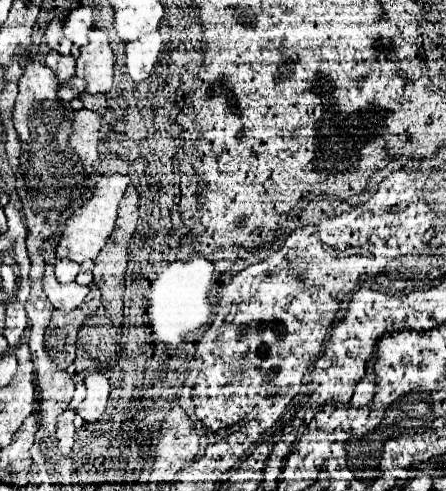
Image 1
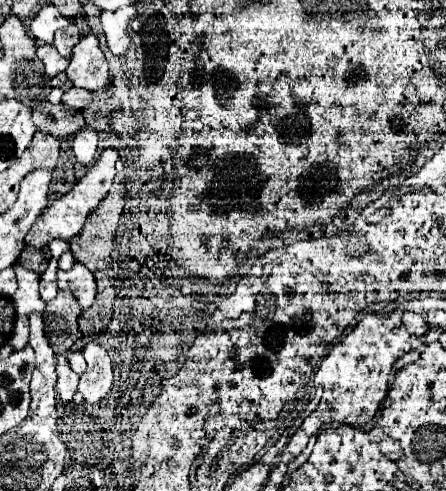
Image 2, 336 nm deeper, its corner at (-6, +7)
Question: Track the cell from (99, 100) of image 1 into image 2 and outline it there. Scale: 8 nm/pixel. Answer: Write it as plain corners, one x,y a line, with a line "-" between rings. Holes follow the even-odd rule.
70,88
62,94
62,104
74,110
82,110
86,104
90,104
90,100
92,100
92,92
84,92
80,88

